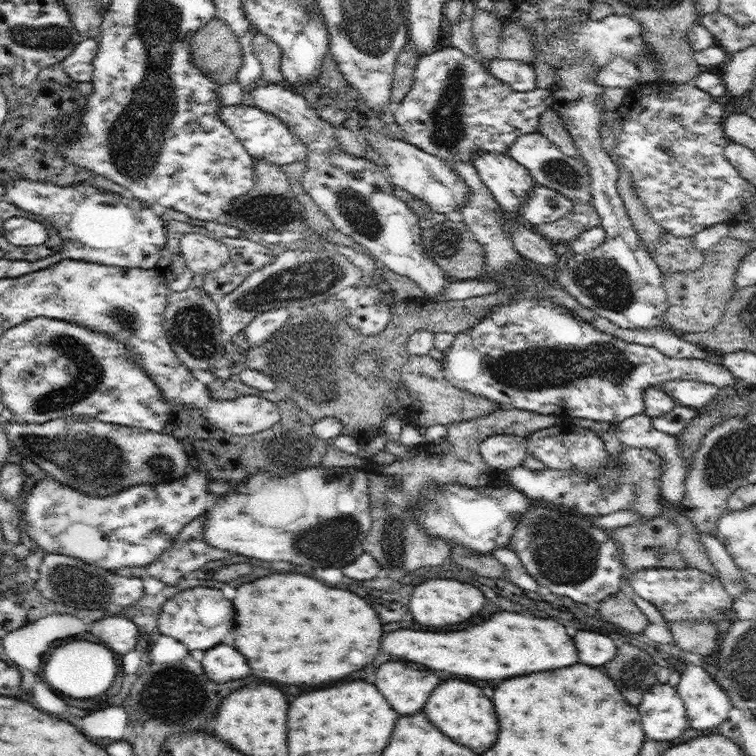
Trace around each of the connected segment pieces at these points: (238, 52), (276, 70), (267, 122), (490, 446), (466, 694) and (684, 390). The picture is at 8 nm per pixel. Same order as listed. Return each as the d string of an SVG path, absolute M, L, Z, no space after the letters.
M213 18L194 33L191 59L214 82L230 84L243 65L243 52L231 26Z
M256 33L251 42L254 54L260 59L262 82L286 84L281 71L281 48L269 36Z
M256 105L222 106L218 111L218 116L230 128L231 132L238 137L238 140L245 146L246 151L254 159L264 160L284 167L288 164L306 161L306 157L308 157L308 154L306 154L307 144L304 144L303 140L294 134L284 122L280 122L280 118L260 110Z
M516 434L491 436L481 442L479 451L492 470L504 471L523 464L528 453L527 439Z
M462 680L442 682L426 700L424 714L446 736L450 736L454 742L468 746L476 754L490 750L498 738L498 718L496 718L492 700L482 694L480 686L474 686L474 684L468 684Z
M672 380L659 386L664 392L672 396L678 405L692 407L698 410L714 402L718 387L714 384L695 382L690 380Z

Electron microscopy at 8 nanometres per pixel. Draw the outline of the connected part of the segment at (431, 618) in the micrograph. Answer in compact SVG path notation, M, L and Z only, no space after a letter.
M432 578L414 588L410 598L410 612L418 624L442 628L450 624L468 622L472 616L476 616L482 610L484 604L486 604L484 594L472 584L464 584L464 582L448 580L448 578Z

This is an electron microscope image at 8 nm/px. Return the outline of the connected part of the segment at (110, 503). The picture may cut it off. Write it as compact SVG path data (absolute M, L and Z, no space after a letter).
M192 471L170 483L160 483L157 486L152 483L137 484L108 496L94 496L85 495L47 477L31 488L23 502L26 532L46 552L71 556L110 572L122 567L146 567L154 564L160 554L164 554L174 544L186 524L209 509L208 483L206 472Z

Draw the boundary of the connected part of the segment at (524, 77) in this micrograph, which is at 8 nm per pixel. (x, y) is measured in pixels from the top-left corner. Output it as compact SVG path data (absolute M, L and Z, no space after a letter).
M493 58L488 63L490 72L516 91L532 91L536 89L536 75L531 63L519 60Z

